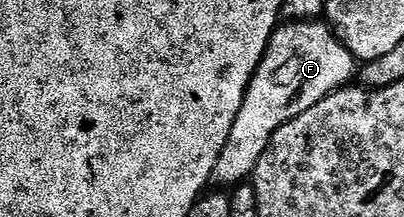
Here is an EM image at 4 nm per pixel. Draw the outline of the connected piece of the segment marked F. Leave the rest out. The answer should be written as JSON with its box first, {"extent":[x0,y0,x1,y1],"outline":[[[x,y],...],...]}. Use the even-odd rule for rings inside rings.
{"extent":[212,19,356,186],"outline":[[[321,19],[312,20],[296,20],[293,22],[283,23],[281,26],[275,28],[270,44],[266,47],[266,57],[260,62],[260,66],[256,70],[256,74],[250,80],[248,90],[244,94],[244,102],[240,106],[240,114],[236,114],[236,122],[232,122],[232,134],[228,134],[228,142],[224,142],[224,150],[220,150],[220,158],[216,162],[216,170],[214,171],[212,180],[216,185],[230,184],[229,186],[237,186],[243,182],[249,181],[254,175],[256,170],[256,162],[260,162],[260,154],[264,154],[264,150],[268,150],[268,142],[272,142],[272,134],[276,134],[276,130],[280,130],[280,126],[284,126],[288,122],[292,122],[292,118],[296,118],[300,114],[304,114],[304,110],[312,110],[312,106],[316,106],[316,102],[320,102],[331,92],[338,91],[339,88],[347,87],[351,83],[350,80],[355,79],[356,61],[354,55],[351,54],[346,47],[342,44],[342,39],[338,33],[330,27],[329,23],[323,22]]]}

